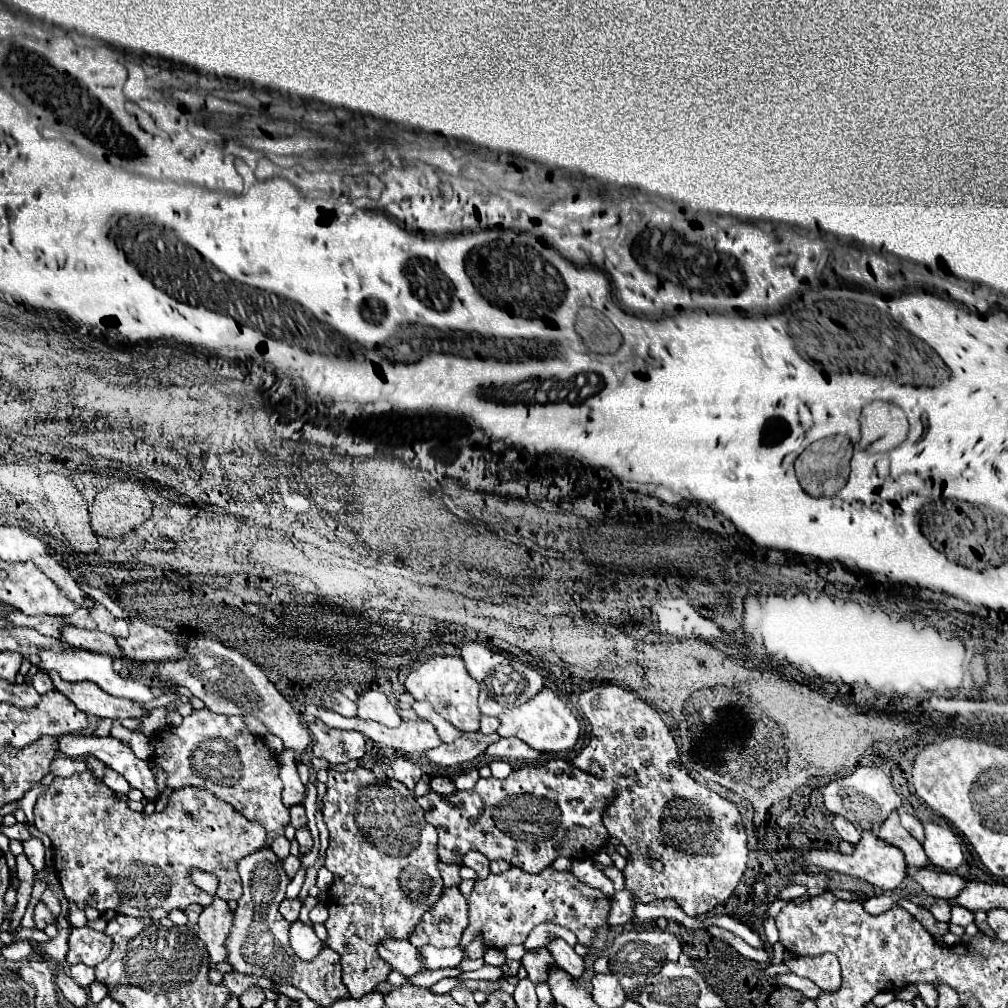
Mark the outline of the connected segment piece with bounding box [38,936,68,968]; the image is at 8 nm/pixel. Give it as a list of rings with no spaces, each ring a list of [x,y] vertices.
[[[56,936],[56,938],[52,938],[52,940],[46,942],[46,944],[38,944],[38,948],[40,948],[42,954],[46,954],[48,958],[56,960],[56,962],[60,964],[60,968],[62,968],[64,960],[66,960],[66,944],[68,944],[68,942],[66,942],[62,936]]]

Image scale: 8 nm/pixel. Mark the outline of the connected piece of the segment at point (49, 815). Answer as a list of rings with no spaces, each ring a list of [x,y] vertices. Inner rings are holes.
[[[86,770],[68,778],[54,778],[54,782],[36,802],[34,826],[52,840],[54,870],[70,902],[74,902],[80,910],[92,906],[100,912],[114,910],[138,918],[166,918],[172,908],[186,910],[194,902],[200,906],[208,906],[212,902],[212,896],[192,882],[192,868],[198,868],[218,878],[218,890],[214,896],[226,902],[238,900],[242,884],[236,862],[266,846],[266,830],[258,826],[258,822],[246,818],[244,814],[240,814],[220,798],[214,798],[214,794],[206,790],[198,790],[192,786],[174,790],[168,798],[166,808],[148,816],[144,812],[132,812],[128,804],[120,802],[108,786],[96,784],[92,774]]]

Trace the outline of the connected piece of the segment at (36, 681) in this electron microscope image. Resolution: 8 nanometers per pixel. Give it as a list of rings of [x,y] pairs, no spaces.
[[[42,672],[35,674],[31,680],[31,683],[40,695],[45,694],[47,691],[53,690],[54,688],[50,678]]]

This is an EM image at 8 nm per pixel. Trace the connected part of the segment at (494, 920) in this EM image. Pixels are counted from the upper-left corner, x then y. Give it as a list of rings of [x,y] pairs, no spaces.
[[[510,868],[508,872],[490,874],[486,880],[474,882],[474,890],[472,890],[472,896],[468,902],[470,924],[464,930],[460,946],[466,946],[466,942],[470,942],[474,938],[474,934],[482,934],[488,948],[504,948],[506,944],[524,944],[528,932],[534,926],[538,926],[542,922],[552,922],[552,924],[558,924],[558,926],[572,930],[580,944],[588,944],[594,950],[600,950],[606,946],[606,936],[608,936],[606,914],[610,910],[610,902],[612,900],[606,898],[600,890],[594,890],[594,888],[578,882],[570,872],[558,872],[558,870],[546,868],[538,874],[528,874],[524,870]]]

